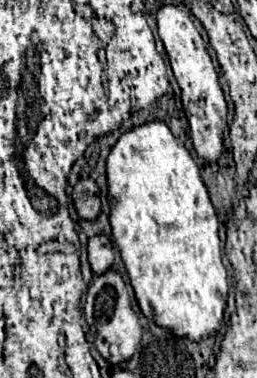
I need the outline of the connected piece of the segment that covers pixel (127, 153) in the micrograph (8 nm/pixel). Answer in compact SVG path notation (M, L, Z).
M146 122L120 136L106 160L108 194L112 198L112 236L124 260L142 314L172 334L200 342L216 334L224 322L230 294L228 272L222 264L218 218L190 152L178 144L164 122Z

